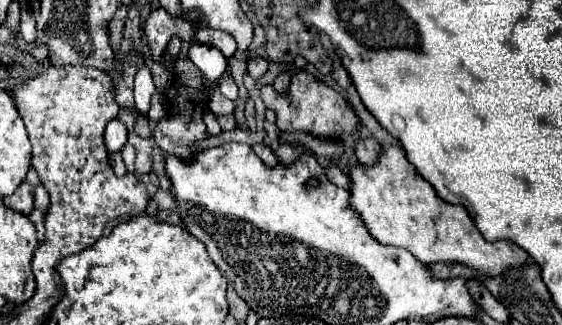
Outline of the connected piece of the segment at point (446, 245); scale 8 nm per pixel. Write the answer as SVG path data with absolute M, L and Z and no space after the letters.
M398 145L382 149L374 167L354 167L350 171L350 181L350 205L362 215L370 233L384 245L408 249L422 263L462 263L480 273L480 277L498 277L510 267L524 267L530 263L530 255L518 245L486 241L466 207L442 201Z

